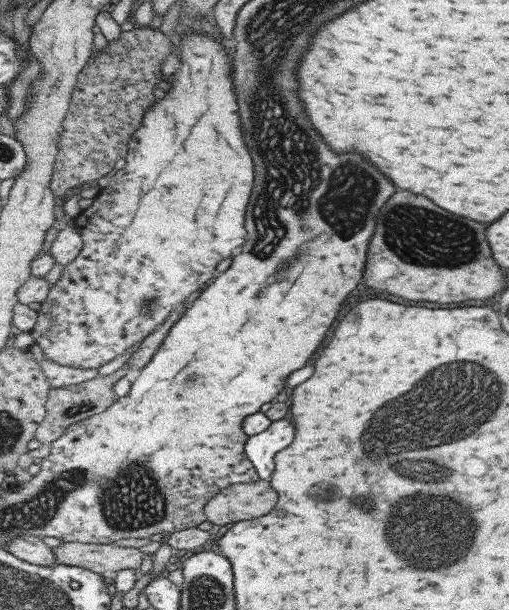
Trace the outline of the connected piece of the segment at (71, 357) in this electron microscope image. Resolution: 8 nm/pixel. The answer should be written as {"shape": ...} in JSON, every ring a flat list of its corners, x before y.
{"shape":[[188,29,175,39,179,49,181,65,173,74,171,89,163,99,158,99,146,112,142,128,139,129,130,142,130,152,125,157,126,164,123,169,115,173,106,188,100,189,94,198,94,203,81,211,79,218,74,221,76,229,82,235,85,242,82,253,78,255,70,264,66,265,59,280,52,285,48,298,41,303,39,319,33,329,29,332,33,340,42,348,45,358,63,364,67,367,76,368,95,368,98,369,116,356,122,356,130,346,142,344,145,338,156,328,160,328,174,309,196,290,209,285,215,278,218,265,227,258,233,258,239,251,240,246,246,242,246,208,252,196,254,188,254,160,252,154,246,146,244,140,244,130,242,130,242,120,240,120,240,104,238,104,238,94,234,88,234,78,232,78,232,54,224,48,220,40,216,40,208,32,198,32,198,30]]}

